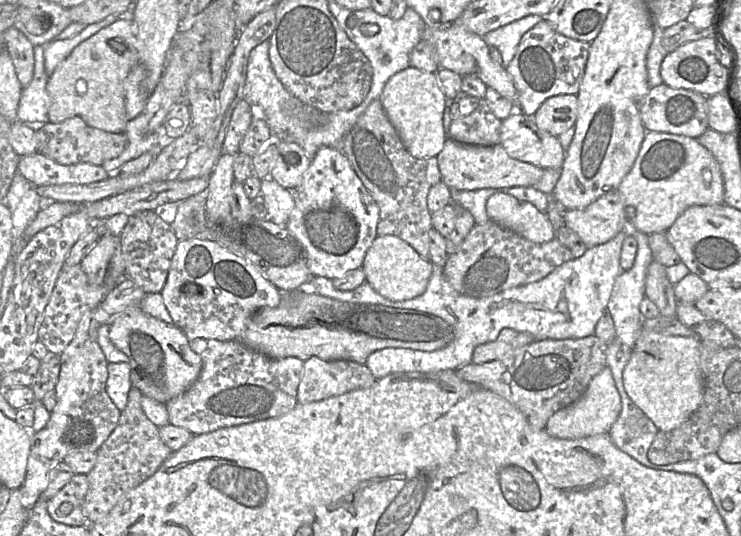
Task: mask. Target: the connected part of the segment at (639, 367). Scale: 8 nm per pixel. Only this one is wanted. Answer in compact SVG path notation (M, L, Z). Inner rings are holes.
M642 328L623 371L623 385L633 403L652 420L658 430L671 431L678 428L696 411L703 398L704 382L700 366L700 340L695 335L664 335Z

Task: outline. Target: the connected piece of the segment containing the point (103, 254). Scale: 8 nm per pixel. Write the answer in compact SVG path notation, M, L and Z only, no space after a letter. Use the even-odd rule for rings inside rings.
M105 231L81 260L80 266L92 284L101 285L105 282L109 261L119 244L119 235Z

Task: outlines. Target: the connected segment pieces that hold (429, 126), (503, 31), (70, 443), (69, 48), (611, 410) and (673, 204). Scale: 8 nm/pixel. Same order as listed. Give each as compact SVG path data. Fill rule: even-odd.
M409 66L387 81L380 101L403 145L413 157L431 158L441 152L447 139L443 125L446 96L440 86L437 73L425 72Z
M528 15L483 36L489 46L496 47L502 55L502 66L507 68L513 60L523 35L544 17Z
M97 309L87 311L75 335L60 354L60 372L55 386L56 405L46 426L31 433L26 476L19 488L21 504L32 509L48 484L48 473L72 452L97 452L116 428L120 412L106 392L107 360L98 343Z
M110 15L100 22L86 26L79 34L72 38L52 40L45 45L41 45L44 46L44 68L47 76L49 77L54 72L56 67L71 54L76 46L120 17Z
M607 365L590 381L583 394L574 403L555 412L547 421L545 431L554 438L580 439L608 433L621 411L621 399Z
M646 131L640 151L618 187L627 219L627 234L632 230L650 235L666 232L675 220L690 206L722 204L724 183L717 160L696 138L665 132Z

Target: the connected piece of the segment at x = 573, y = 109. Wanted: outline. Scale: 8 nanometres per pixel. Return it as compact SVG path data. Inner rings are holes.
M561 94L548 98L533 117L539 129L559 137L575 125L577 115L577 96Z

